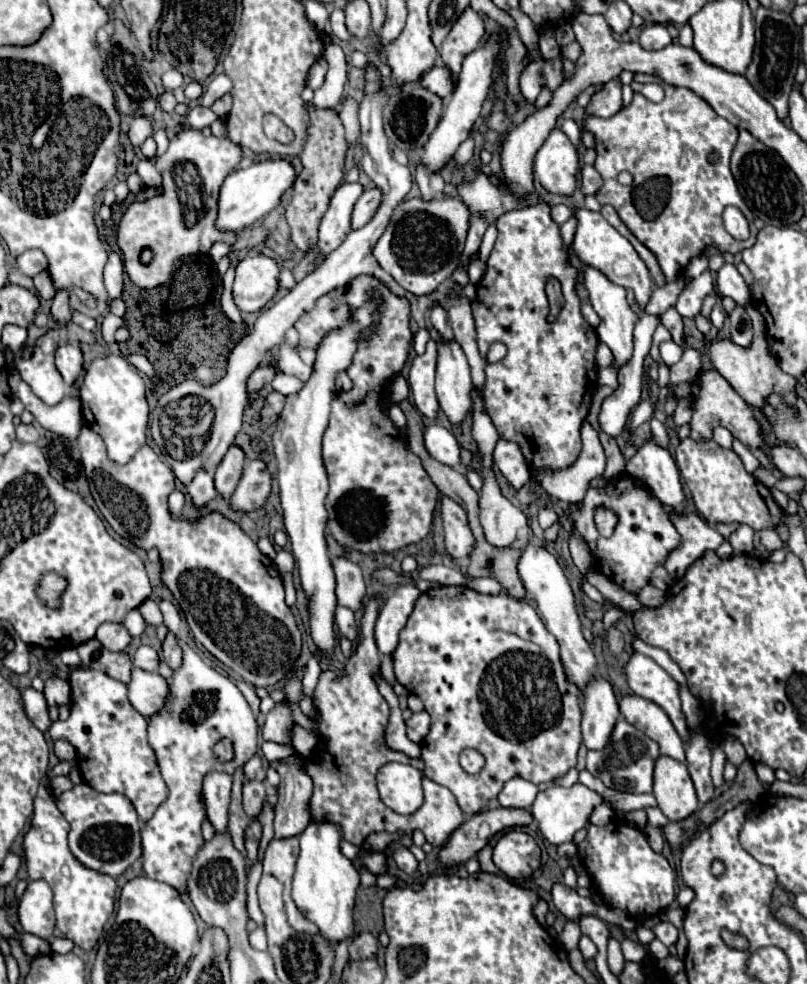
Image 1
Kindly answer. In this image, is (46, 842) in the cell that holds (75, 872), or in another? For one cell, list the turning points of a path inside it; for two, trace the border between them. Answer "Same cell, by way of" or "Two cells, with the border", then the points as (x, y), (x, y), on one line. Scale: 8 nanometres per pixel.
Same cell, by way of (65, 854)

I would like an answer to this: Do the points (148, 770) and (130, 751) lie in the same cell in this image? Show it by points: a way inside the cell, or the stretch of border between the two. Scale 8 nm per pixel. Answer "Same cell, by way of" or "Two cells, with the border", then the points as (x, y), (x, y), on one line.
Same cell, by way of (135, 761)

